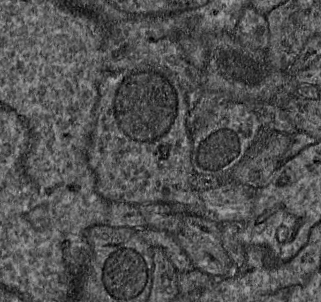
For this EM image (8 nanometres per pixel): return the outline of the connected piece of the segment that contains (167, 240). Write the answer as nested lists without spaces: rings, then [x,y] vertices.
[[[151,228],[136,229],[141,238],[152,248],[160,248],[176,268],[177,272],[194,269],[190,259],[174,235]]]

